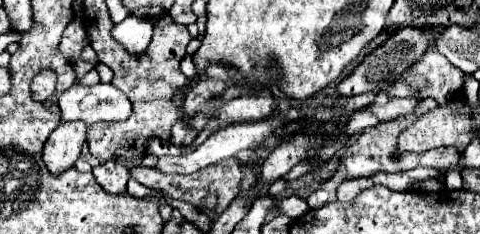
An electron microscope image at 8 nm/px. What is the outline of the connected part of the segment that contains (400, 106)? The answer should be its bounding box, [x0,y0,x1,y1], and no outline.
[365,96,421,122]

